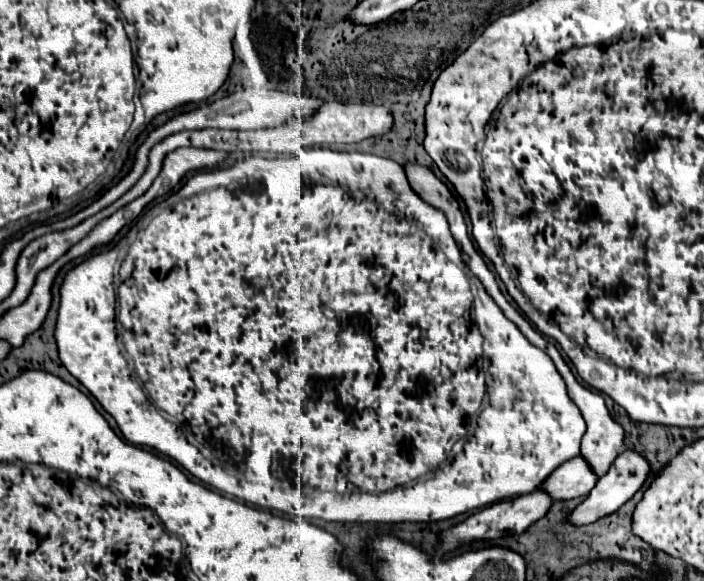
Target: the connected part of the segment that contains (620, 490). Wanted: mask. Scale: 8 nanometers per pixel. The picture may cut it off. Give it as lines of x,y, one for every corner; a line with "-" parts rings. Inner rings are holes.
624,450
614,464
610,466
610,470
598,478
596,486
590,490
590,494
586,496
586,500
570,514
570,522
576,526
582,524
592,524
602,516
608,516
612,512
616,512
622,504
626,504
646,482
646,478
650,476
650,464
642,454
636,454
634,450

